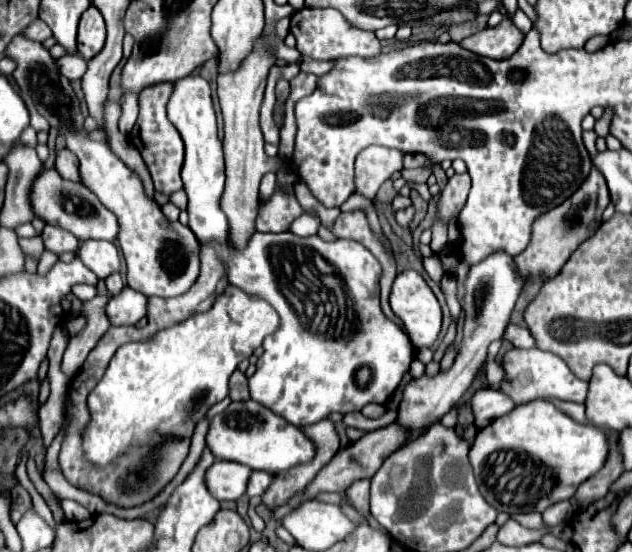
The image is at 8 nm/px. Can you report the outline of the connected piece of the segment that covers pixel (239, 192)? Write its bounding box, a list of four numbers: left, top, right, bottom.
[218,36,282,248]

